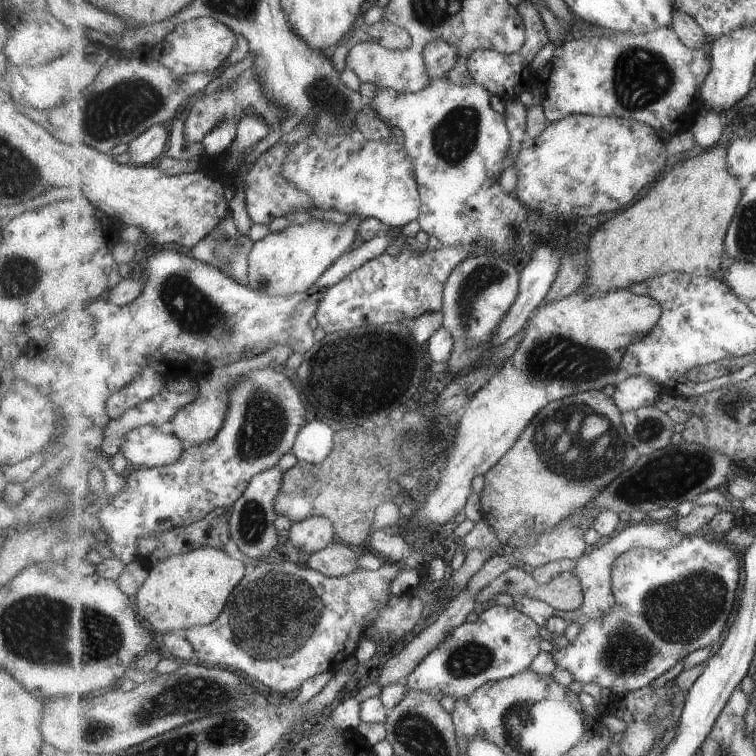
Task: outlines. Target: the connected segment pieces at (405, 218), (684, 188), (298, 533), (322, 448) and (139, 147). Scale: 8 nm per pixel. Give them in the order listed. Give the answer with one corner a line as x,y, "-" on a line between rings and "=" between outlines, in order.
359,130
351,134
317,134
313,132
299,144
293,144
285,160
285,176
297,184
303,192
313,196
313,202
323,210
339,210
348,214
356,214
363,219
375,217
391,226
393,231
403,228
412,220
420,218
422,205
420,188
416,181
415,166
403,143
397,145
380,140
365,140
=
728,142
674,164
637,203
600,224
589,242
591,270
584,287
587,296
593,296
599,290
627,290
631,284
646,283
652,276
663,276
668,272
708,277
718,275
723,266
721,260
725,256
726,236
744,195
739,178
728,169
=
317,516
294,522
288,529
292,544
302,554
315,554
333,543
336,530
330,518
=
311,417
299,431
293,454
301,462
309,464
323,464
335,446
335,432
319,419
=
157,124
141,134
139,138
129,144
130,164
137,166
147,166
161,158
167,142
169,142
171,132
163,124

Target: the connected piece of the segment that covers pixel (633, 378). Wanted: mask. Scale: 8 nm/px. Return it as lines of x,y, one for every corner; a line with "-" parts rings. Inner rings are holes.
631,375
626,380
621,379
615,387
616,391
612,397
623,411
649,407
661,398
659,394
661,386
647,376

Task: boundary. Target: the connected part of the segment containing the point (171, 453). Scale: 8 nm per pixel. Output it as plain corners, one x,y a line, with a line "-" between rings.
153,425
139,426
119,440
120,451
136,467
159,467
177,464
185,456
185,442
179,436
165,434

